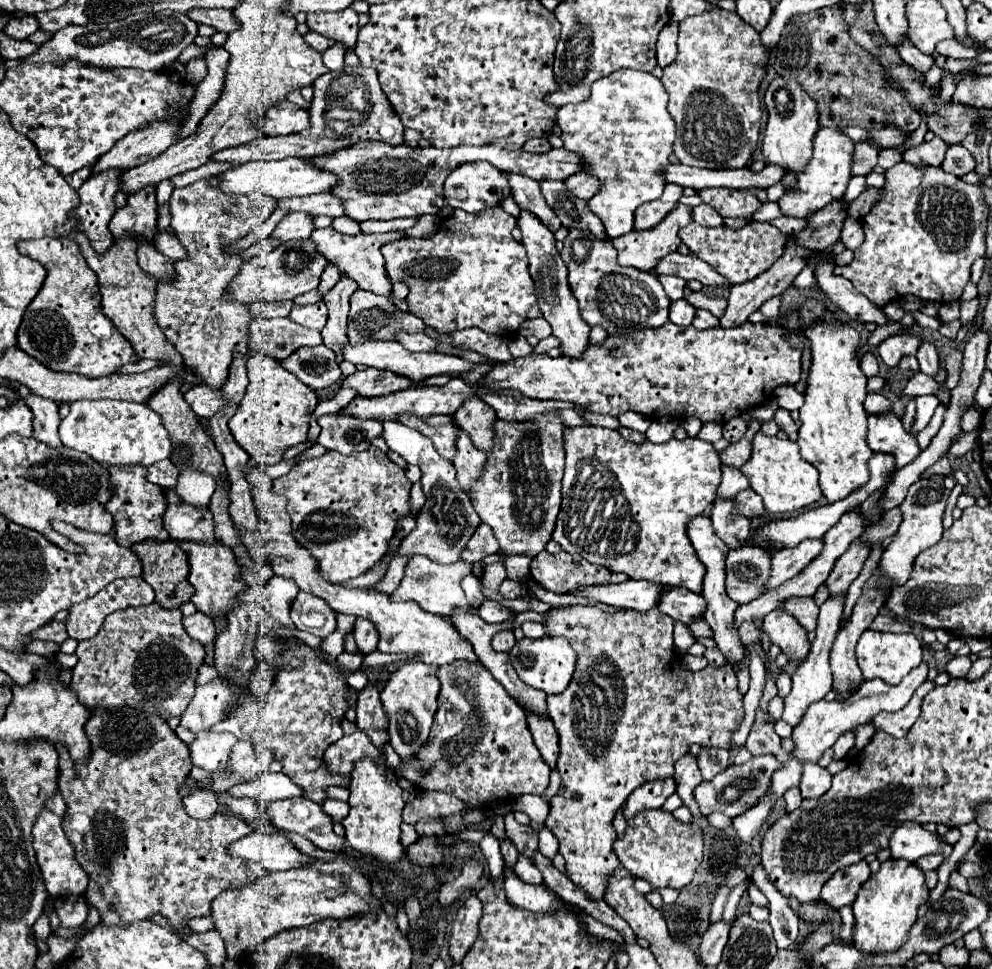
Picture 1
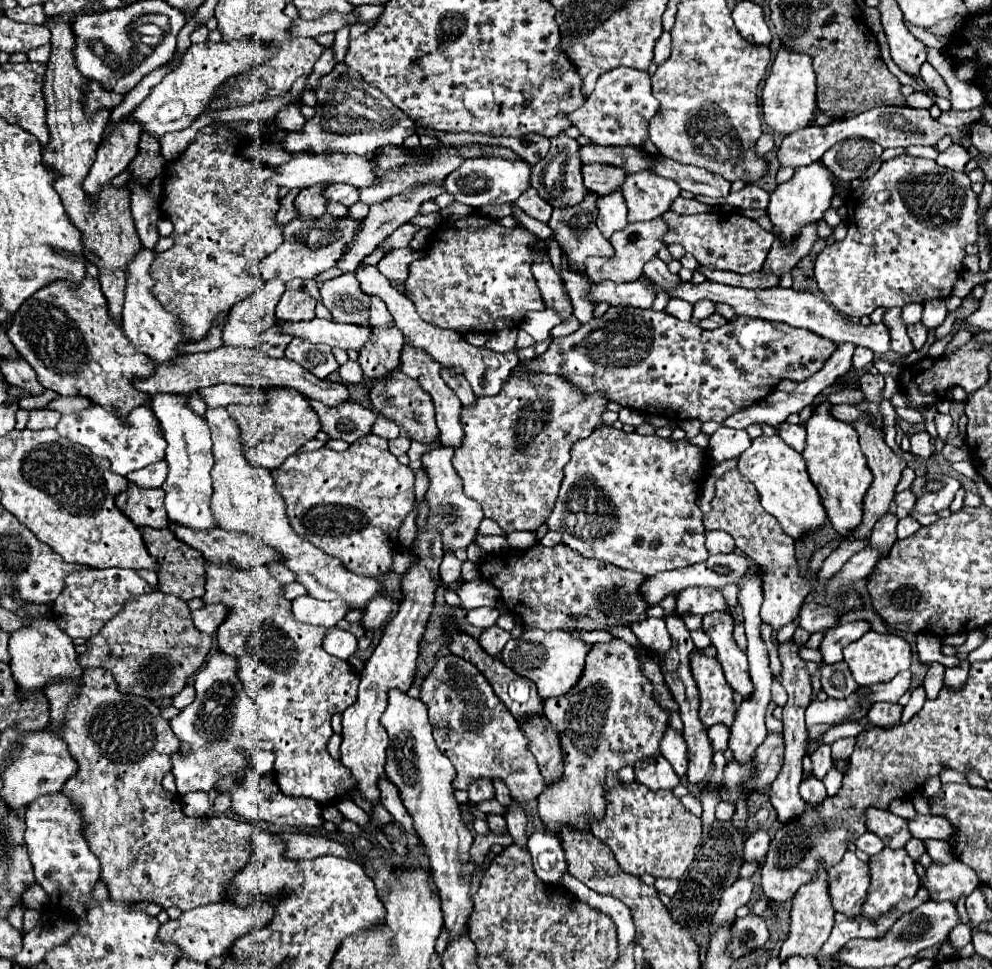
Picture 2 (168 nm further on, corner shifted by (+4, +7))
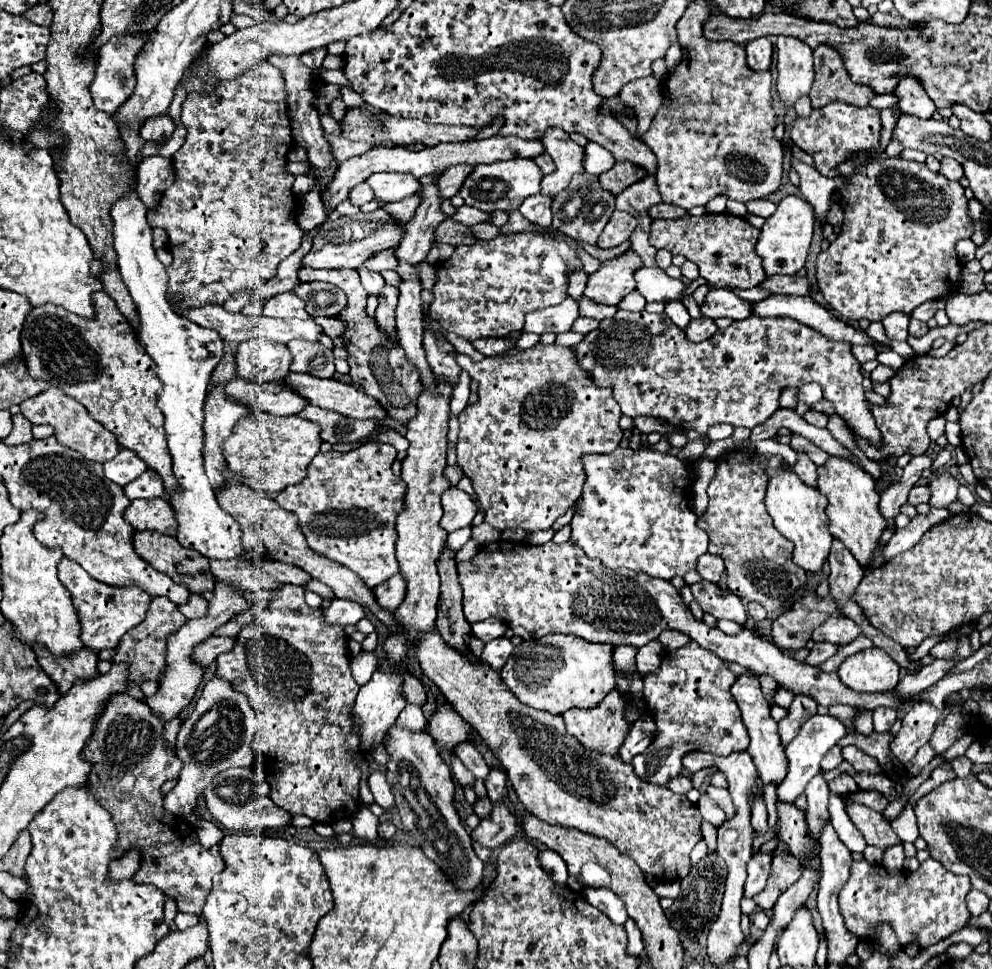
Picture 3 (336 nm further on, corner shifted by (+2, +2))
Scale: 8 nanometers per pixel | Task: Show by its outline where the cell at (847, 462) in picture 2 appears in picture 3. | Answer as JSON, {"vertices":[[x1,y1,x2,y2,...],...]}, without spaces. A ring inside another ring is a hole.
{"vertices":[[828,456,826,464,818,468,818,490,828,498,826,516,828,516,830,534,838,538,856,556,856,560,862,566,870,564,878,538,886,528,886,522,882,522,878,512,880,494,876,490,874,478,860,464,848,458]]}

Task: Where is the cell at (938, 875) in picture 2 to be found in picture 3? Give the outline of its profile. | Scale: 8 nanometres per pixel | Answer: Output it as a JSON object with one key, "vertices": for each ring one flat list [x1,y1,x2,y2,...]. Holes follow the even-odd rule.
{"vertices":[[934,858,922,862,916,872,902,872,902,876,890,876,882,866,872,866,862,860,852,862,850,878,838,896,838,904,846,920,846,928,862,940,870,936,870,928,874,924,888,922,898,934,902,946,910,940,910,936,914,936,914,932,918,932,922,948,928,948,964,928,970,918,966,908,966,894,970,890,972,884,968,876,952,874]]}

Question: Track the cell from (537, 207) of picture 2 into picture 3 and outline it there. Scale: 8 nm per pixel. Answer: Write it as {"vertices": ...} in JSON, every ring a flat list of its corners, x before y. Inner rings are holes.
{"vertices":[[534,194,534,196,528,196,522,206,520,206,520,212,524,218,528,218,532,224,536,226,542,226,542,228,548,228,552,224,552,210,550,210,550,204,552,200,542,196,542,194]]}

